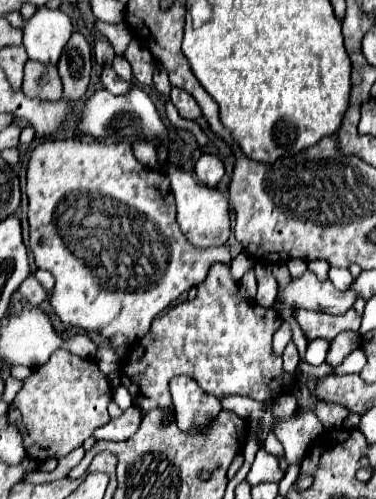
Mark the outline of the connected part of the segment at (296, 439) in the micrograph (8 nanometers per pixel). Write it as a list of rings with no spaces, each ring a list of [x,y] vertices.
[[[297,411],[295,417],[289,421],[277,419],[273,431],[285,449],[285,457],[295,463],[297,457],[303,457],[307,447],[321,435],[323,425],[313,413]]]

